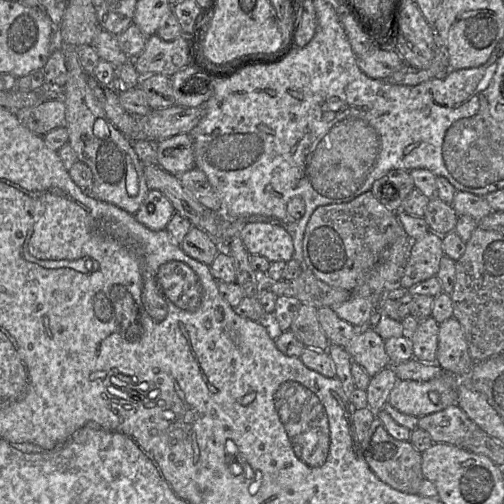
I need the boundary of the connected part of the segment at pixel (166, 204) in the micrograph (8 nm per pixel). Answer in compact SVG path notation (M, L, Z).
M150 189L133 216L147 228L159 231L166 228L174 213L175 209L170 200L159 190Z

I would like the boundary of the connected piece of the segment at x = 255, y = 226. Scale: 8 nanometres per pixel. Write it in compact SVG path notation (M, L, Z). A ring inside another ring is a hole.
M247 222L240 226L240 237L251 255L265 257L269 262L288 262L293 258L293 239L281 225Z

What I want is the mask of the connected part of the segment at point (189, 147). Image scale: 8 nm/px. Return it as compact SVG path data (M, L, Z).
M189 133L156 141L156 153L157 164L177 178L195 167L193 142Z

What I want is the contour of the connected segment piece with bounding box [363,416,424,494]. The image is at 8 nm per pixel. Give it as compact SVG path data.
M376 416L369 429L369 444L363 450L365 460L372 472L393 489L409 494L417 494L424 479L422 473L422 454L410 441L393 438Z

